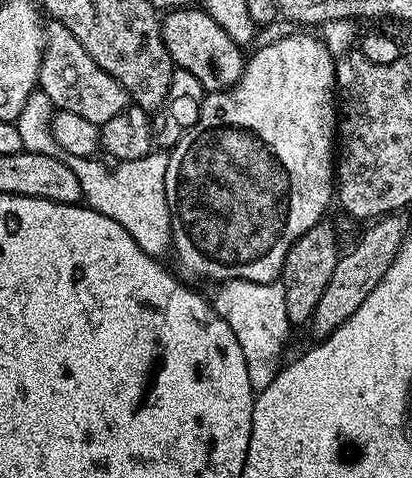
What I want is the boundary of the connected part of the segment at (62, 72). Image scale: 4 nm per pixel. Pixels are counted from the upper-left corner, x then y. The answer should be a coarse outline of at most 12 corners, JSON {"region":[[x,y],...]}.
{"region":[[53,20],[38,73],[58,110],[102,127],[126,87]]}

